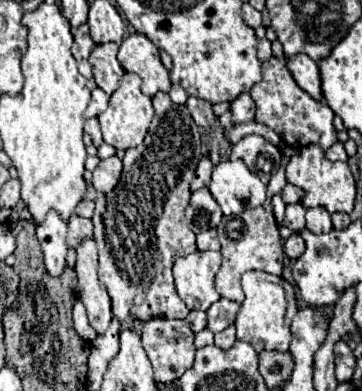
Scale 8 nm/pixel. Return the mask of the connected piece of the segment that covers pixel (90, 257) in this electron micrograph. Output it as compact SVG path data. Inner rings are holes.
M84 239L82 245L76 249L76 253L78 253L76 261L78 299L84 303L88 311L90 325L98 331L98 335L104 335L104 331L112 321L112 311L108 293L98 281L98 251L94 239Z

